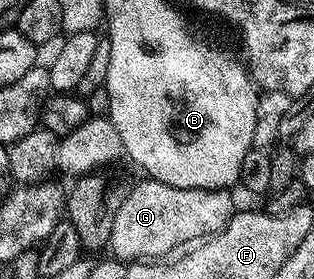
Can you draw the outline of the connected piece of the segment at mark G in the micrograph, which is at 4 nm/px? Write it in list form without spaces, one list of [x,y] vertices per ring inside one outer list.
[[[144,178],[141,184],[133,183],[129,187],[126,202],[122,202],[122,206],[114,218],[114,230],[110,245],[111,255],[115,259],[125,262],[156,262],[175,253],[177,251],[175,248],[179,244],[188,246],[193,242],[200,242],[205,238],[215,236],[227,226],[228,221],[234,215],[232,194],[231,191],[222,188],[175,188],[166,186],[166,182],[158,182],[151,178]]]

